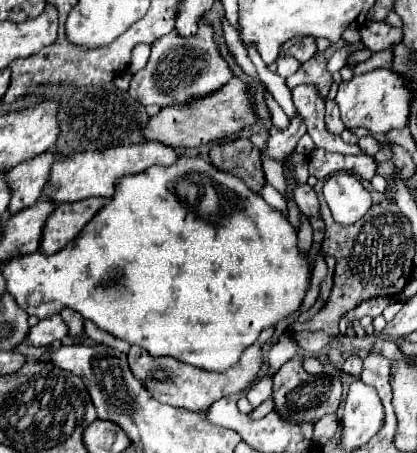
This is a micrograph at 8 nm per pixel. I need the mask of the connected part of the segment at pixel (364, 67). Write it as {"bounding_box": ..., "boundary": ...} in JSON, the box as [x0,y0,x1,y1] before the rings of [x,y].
{"bounding_box":[354,50,392,76],"boundary":[[[386,50],[386,52],[380,52],[380,54],[372,54],[370,60],[358,64],[354,68],[354,76],[360,76],[360,74],[366,74],[370,70],[376,70],[376,68],[388,68],[388,58],[392,56],[392,50]]]}

